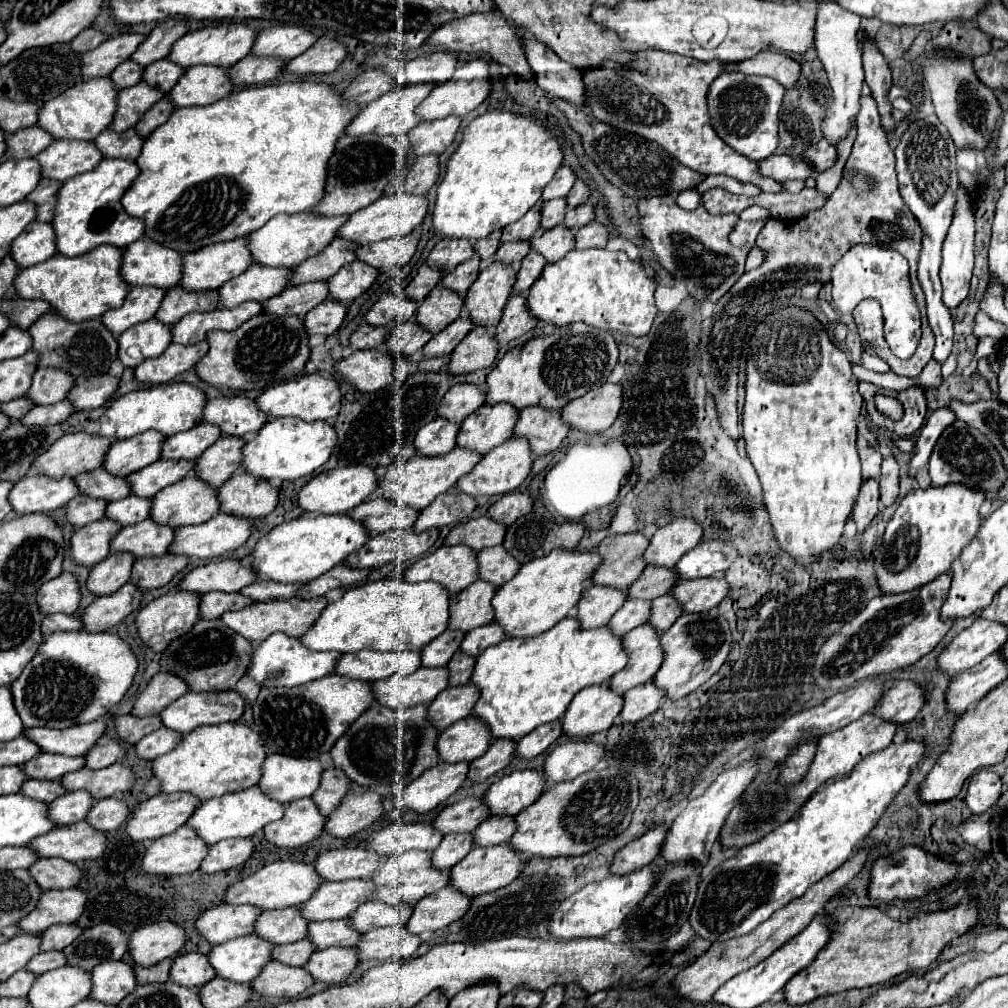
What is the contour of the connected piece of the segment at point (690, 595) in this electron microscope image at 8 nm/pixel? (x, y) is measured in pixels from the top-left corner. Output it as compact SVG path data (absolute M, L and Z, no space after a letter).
M700 578L700 580L680 580L672 596L684 606L684 612L708 612L716 608L726 594L730 584L724 578Z

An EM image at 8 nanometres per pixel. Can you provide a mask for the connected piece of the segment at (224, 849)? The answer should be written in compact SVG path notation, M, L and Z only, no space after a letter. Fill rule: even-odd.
M236 838L236 840L224 840L214 846L210 846L208 856L204 858L200 870L206 874L230 870L234 866L244 864L254 852L254 842L252 838Z

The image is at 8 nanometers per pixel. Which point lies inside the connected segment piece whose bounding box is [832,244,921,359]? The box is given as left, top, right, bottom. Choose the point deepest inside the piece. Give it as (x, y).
(866, 271)

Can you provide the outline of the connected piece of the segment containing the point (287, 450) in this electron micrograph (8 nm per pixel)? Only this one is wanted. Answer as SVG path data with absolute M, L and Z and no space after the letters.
M274 418L244 446L242 470L266 480L296 480L328 462L336 446L336 430L330 422L304 422L300 418Z

